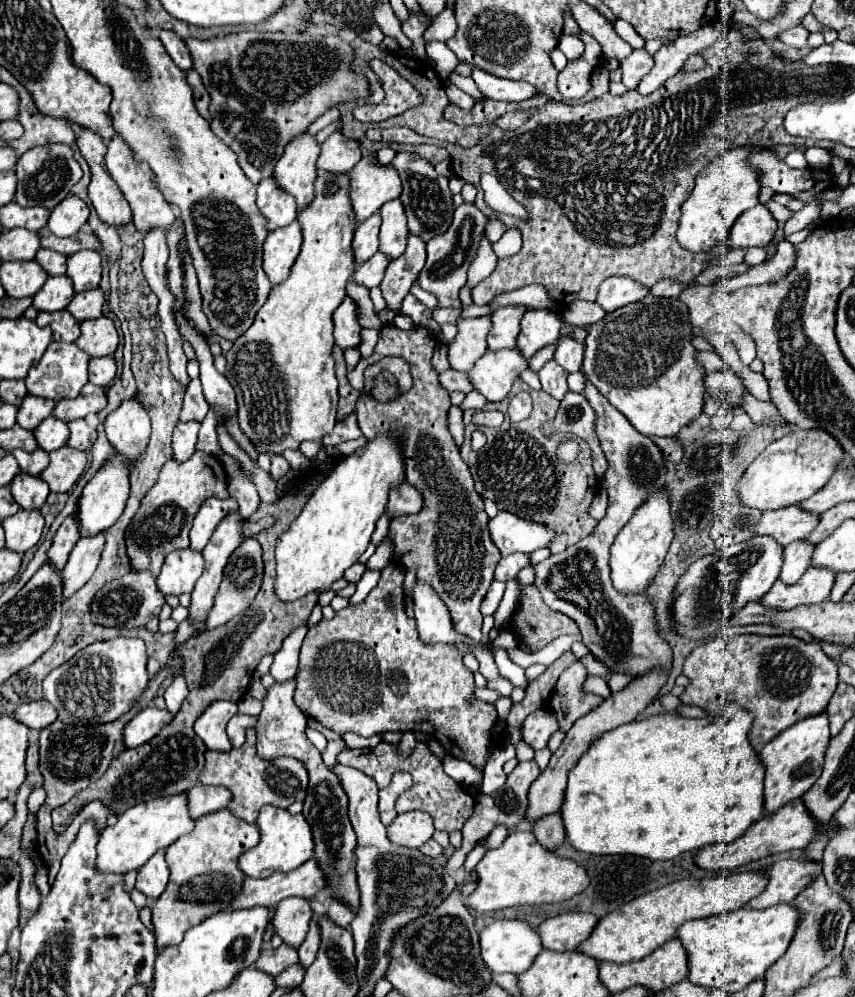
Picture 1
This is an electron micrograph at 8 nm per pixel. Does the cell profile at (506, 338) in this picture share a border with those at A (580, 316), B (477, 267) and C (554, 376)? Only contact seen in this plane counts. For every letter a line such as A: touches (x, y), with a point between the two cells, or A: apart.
A: apart
B: apart
C: apart

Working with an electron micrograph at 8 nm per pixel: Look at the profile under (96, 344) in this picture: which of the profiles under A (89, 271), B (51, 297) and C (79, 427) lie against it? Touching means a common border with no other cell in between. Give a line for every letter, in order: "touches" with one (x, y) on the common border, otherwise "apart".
A: apart
B: apart
C: apart

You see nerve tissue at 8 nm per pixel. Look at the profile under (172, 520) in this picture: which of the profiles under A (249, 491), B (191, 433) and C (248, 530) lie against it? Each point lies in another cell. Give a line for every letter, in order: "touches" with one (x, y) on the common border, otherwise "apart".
A: touches (227, 476)
B: touches (184, 460)
C: apart

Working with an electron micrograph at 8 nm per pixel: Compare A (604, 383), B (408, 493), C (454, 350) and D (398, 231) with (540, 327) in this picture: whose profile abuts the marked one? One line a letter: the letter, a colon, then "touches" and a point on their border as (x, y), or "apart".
A: apart
B: apart
C: apart
D: apart

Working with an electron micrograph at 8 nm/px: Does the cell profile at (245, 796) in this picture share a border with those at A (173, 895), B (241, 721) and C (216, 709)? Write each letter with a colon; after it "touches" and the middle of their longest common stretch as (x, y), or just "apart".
A: touches (239, 817)
B: touches (245, 738)
C: touches (218, 750)

